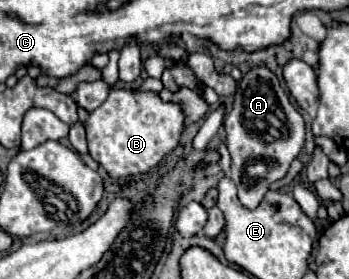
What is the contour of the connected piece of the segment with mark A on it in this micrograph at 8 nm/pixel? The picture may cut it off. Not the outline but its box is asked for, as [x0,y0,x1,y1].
[225,67,305,209]

